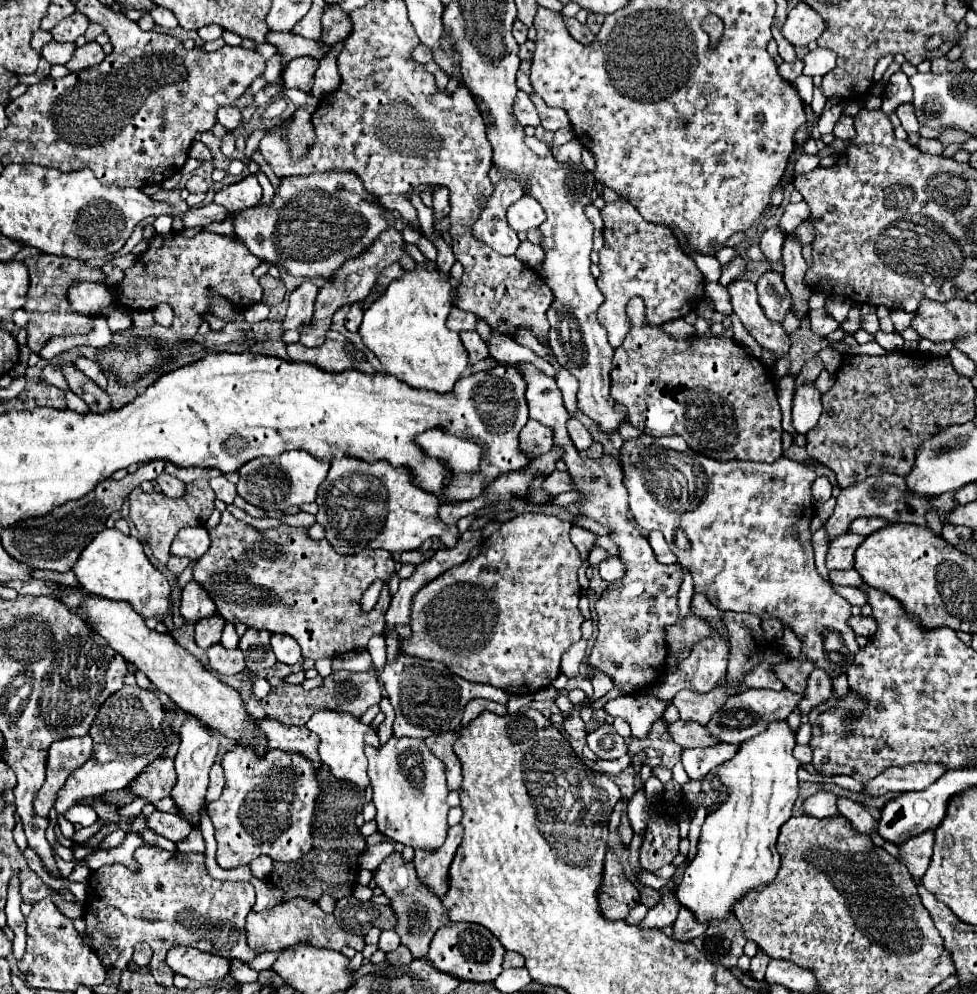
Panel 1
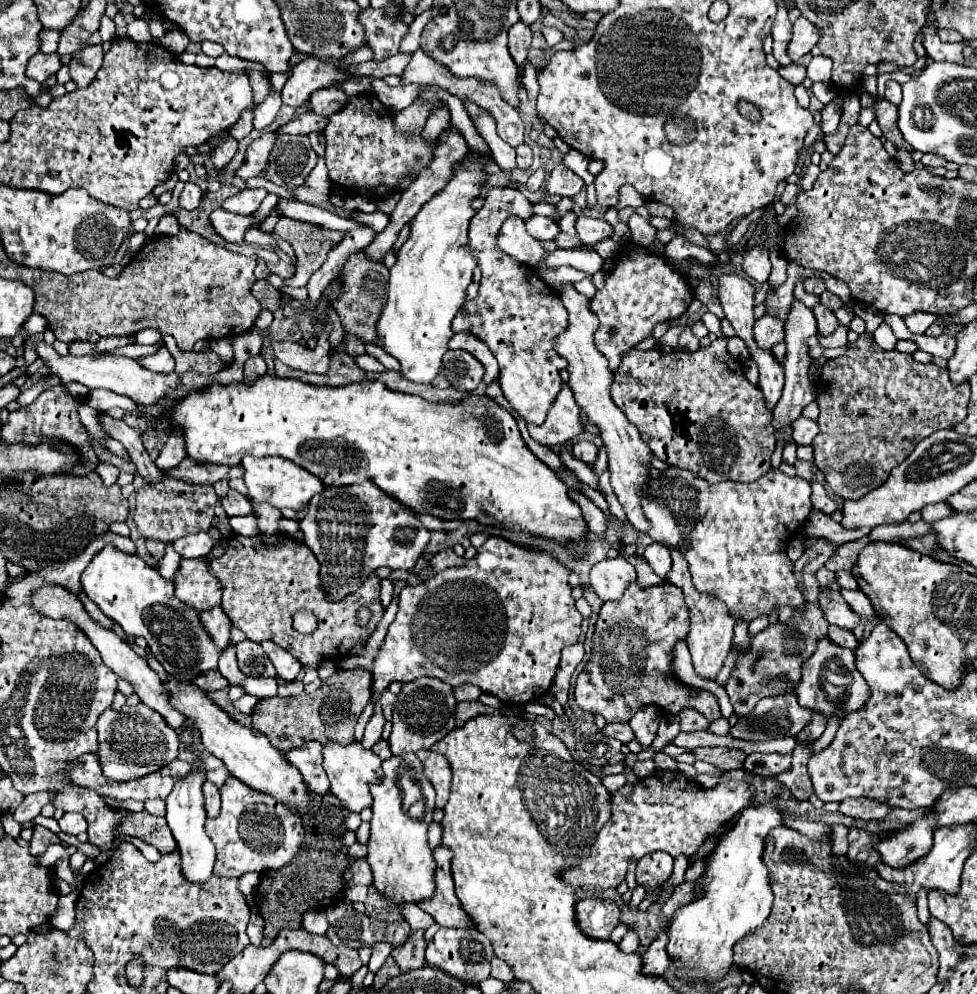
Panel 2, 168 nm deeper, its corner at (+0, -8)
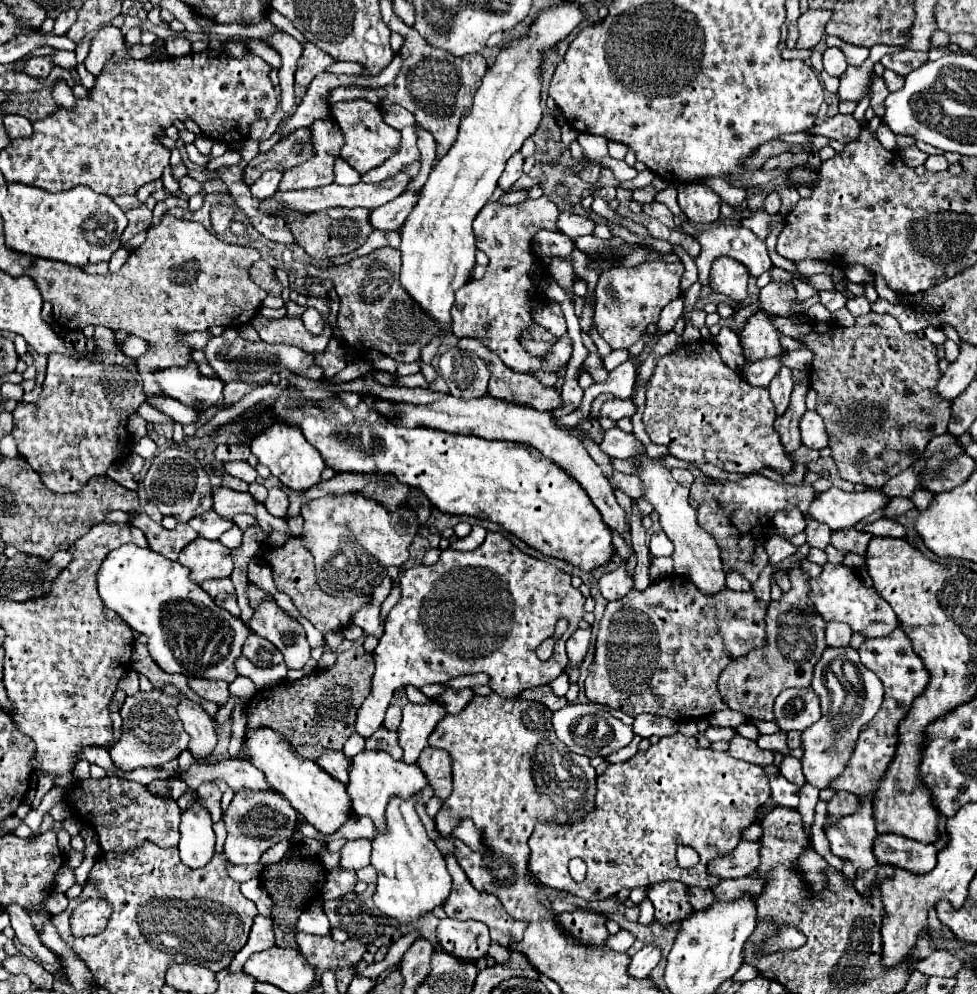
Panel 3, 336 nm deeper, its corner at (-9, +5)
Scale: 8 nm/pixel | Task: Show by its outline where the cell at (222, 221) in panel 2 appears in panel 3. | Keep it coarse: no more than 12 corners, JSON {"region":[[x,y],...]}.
{"region":[[406,172],[378,184],[330,184],[314,190],[278,190],[260,202],[264,214],[278,204],[300,210],[334,206],[378,208],[410,184]]}

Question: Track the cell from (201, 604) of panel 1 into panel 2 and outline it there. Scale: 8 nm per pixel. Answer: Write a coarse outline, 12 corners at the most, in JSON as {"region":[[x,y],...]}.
{"region":[[183,559],[177,599],[197,613],[221,603],[205,559]]}

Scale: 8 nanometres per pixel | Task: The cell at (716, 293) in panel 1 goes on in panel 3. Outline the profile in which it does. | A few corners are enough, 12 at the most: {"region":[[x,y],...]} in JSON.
{"region":[[710,342],[658,360],[644,426],[674,458],[794,470],[764,388]]}

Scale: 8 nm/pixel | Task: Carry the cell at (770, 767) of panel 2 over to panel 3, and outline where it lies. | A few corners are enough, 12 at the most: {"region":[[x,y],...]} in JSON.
{"region":[[784,756],[782,776],[802,788],[805,777],[800,760]]}

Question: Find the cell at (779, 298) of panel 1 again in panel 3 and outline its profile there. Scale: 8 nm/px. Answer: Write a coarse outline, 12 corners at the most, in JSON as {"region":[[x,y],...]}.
{"region":[[756,312],[740,334],[746,362],[780,356],[778,330]]}

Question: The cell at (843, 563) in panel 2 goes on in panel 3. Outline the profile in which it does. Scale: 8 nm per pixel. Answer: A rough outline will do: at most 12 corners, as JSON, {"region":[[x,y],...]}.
{"region":[[856,528],[832,532],[832,546],[842,554],[864,554],[870,534]]}

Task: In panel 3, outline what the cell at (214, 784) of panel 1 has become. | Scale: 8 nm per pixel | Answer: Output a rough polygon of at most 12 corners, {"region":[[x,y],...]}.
{"region":[[214,782],[198,788],[198,800],[206,804],[214,822],[222,818],[222,792]]}

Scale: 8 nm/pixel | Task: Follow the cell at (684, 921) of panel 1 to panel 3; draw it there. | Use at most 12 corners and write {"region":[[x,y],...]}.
{"region":[[648,944],[630,958],[628,974],[646,978],[660,950]]}

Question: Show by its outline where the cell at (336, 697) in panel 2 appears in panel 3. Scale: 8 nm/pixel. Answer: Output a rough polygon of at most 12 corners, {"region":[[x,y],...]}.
{"region":[[372,654],[282,680],[246,702],[306,760],[342,750],[370,694]]}

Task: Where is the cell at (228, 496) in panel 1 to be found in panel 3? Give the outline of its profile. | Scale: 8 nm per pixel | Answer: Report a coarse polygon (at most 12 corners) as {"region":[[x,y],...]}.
{"region":[[226,462],[224,472],[248,482],[258,472],[246,462]]}

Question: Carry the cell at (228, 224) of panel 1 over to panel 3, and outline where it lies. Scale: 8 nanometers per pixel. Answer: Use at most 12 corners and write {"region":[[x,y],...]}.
{"region":[[330,118],[308,130],[314,158],[286,170],[280,190],[334,182],[344,144]]}

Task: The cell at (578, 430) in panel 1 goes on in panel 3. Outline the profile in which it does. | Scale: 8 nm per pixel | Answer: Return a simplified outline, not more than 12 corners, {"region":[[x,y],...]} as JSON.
{"region":[[616,426],[604,432],[600,450],[610,458],[630,458],[644,448],[634,434]]}

